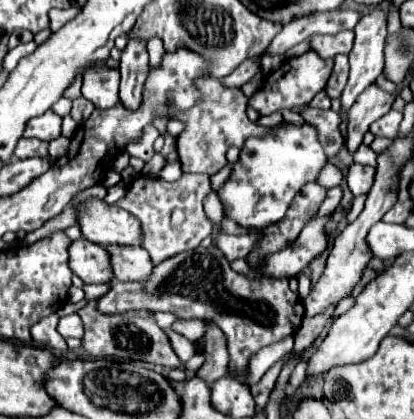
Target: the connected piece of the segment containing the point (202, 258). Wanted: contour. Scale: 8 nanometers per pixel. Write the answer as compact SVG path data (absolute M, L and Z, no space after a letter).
M198 246L160 262L148 282L116 280L112 288L98 298L96 308L102 314L158 310L172 312L180 318L212 318L212 322L216 322L228 338L230 374L240 380L248 374L250 356L254 356L260 348L296 332L304 318L302 300L290 290L288 280L260 278L258 282L250 282L230 268L228 260L216 246Z

